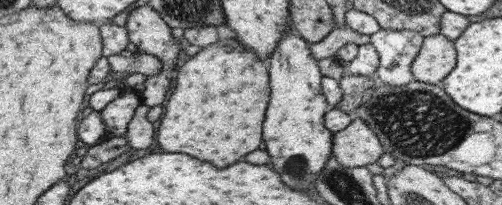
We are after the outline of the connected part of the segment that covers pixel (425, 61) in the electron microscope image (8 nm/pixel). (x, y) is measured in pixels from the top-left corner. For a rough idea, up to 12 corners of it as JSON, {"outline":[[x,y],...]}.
{"outline":[[424,38],[412,62],[422,83],[440,85],[457,62],[454,42]]}

